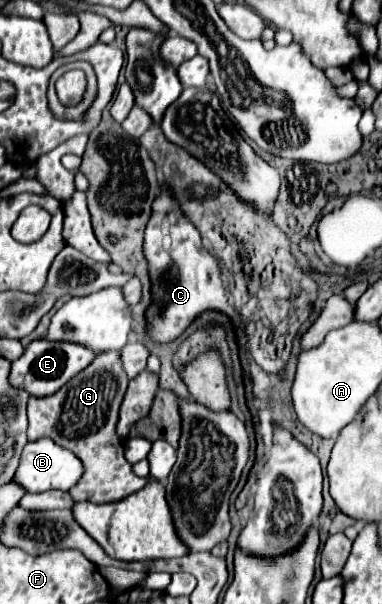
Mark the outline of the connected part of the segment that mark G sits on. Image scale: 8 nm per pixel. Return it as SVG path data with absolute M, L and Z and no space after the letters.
M104 352L96 356L94 362L84 368L70 384L64 384L54 396L36 400L28 400L28 440L52 438L62 448L76 454L82 462L84 472L74 488L68 492L62 490L46 490L38 494L24 494L20 506L26 510L54 510L54 508L70 508L78 500L90 502L116 502L126 498L128 494L144 488L150 478L140 478L132 472L130 462L124 458L122 440L116 436L114 424L118 420L118 408L126 394L128 378L120 370L118 352Z

